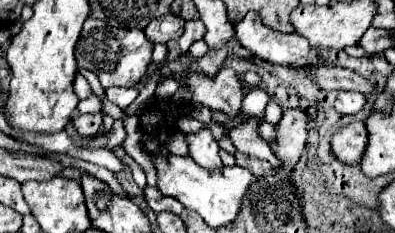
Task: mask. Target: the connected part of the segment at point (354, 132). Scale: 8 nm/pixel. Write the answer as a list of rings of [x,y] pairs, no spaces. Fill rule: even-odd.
[[[354,121],[344,125],[342,129],[338,129],[334,133],[334,137],[330,139],[332,145],[332,153],[348,165],[356,165],[360,161],[360,157],[364,155],[364,147],[368,141],[368,131],[364,127],[364,123]]]

